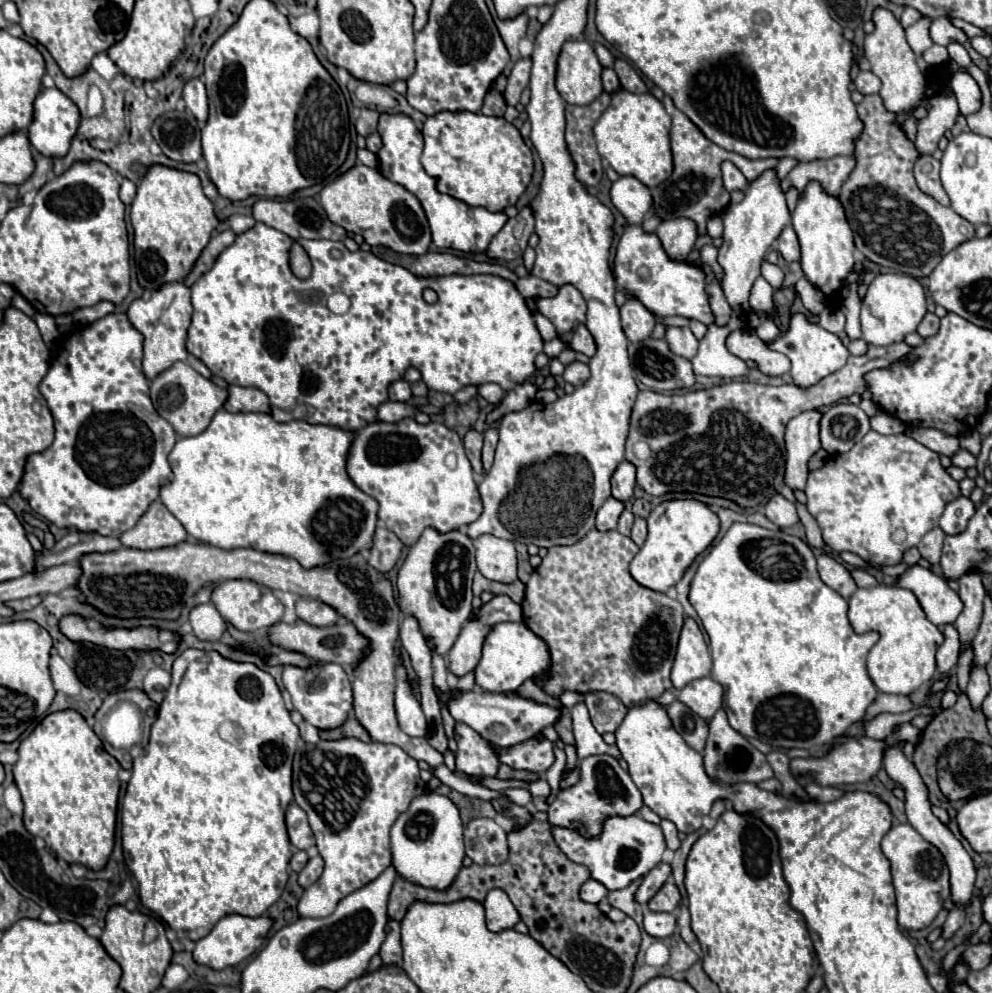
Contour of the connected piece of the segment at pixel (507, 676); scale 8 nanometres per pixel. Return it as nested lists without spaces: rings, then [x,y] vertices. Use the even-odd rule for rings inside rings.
[[[523,621],[513,623],[497,623],[493,631],[485,637],[483,643],[483,657],[475,669],[475,683],[491,693],[515,693],[521,683],[527,679],[545,679],[549,673],[549,649],[545,641],[535,635]]]

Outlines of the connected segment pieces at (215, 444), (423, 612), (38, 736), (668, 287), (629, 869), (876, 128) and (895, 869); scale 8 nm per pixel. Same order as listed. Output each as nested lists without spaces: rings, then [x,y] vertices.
[[[225,409],[217,411],[211,425],[195,435],[195,437],[183,437],[175,443],[173,451],[169,453],[169,465],[173,471],[173,481],[161,489],[161,501],[163,505],[183,523],[187,533],[195,537],[201,543],[221,547],[221,549],[233,549],[233,547],[253,547],[257,551],[285,555],[295,561],[299,561],[305,569],[323,567],[333,559],[347,559],[361,551],[369,551],[373,547],[373,535],[377,527],[377,501],[369,495],[365,495],[347,475],[347,457],[349,447],[353,445],[355,433],[345,431],[341,427],[327,427],[327,425],[313,425],[307,421],[291,421],[291,423],[277,423],[271,415],[265,413],[229,413]]]
[[[425,529],[423,535],[419,537],[419,541],[411,547],[405,563],[401,565],[399,573],[397,573],[397,591],[399,591],[399,607],[403,615],[413,615],[419,621],[421,633],[427,641],[427,647],[431,649],[433,655],[433,665],[435,665],[435,675],[433,675],[433,683],[439,687],[443,703],[447,699],[447,689],[449,689],[449,681],[447,681],[447,651],[453,647],[457,635],[461,633],[461,627],[465,625],[465,621],[469,619],[473,607],[471,607],[471,599],[473,599],[473,591],[471,591],[471,583],[473,583],[473,575],[477,571],[475,565],[475,549],[471,539],[463,533],[463,531],[451,531],[451,533],[437,533],[433,529]]]
[[[73,709],[47,715],[35,731],[21,741],[17,753],[19,761],[13,767],[13,775],[25,803],[23,823],[27,831],[41,837],[65,863],[79,863],[101,871],[115,843],[117,773],[121,769],[115,757],[105,753],[99,737]]]
[[[627,225],[615,253],[615,281],[621,289],[637,295],[637,299],[657,317],[681,315],[701,323],[713,323],[705,293],[705,273],[689,263],[671,261],[655,233],[645,233],[641,225]]]
[[[639,815],[631,817],[609,817],[605,821],[603,835],[599,839],[583,839],[577,831],[553,827],[553,835],[561,851],[575,863],[587,865],[591,877],[603,883],[609,891],[623,889],[635,879],[647,875],[657,863],[661,863],[661,855],[665,851],[665,837],[659,825],[647,823]]]
[[[865,95],[857,105],[857,113],[865,123],[855,143],[857,165],[837,195],[855,235],[855,247],[879,267],[901,271],[915,279],[927,277],[953,247],[973,239],[975,229],[951,207],[939,205],[917,187],[913,165],[921,155],[897,123],[897,115],[885,109],[879,95]]]
[[[909,823],[893,825],[891,831],[883,837],[881,849],[885,857],[891,861],[893,887],[897,897],[897,919],[901,929],[919,931],[927,929],[937,913],[941,911],[945,899],[949,897],[949,869],[945,865],[943,855],[937,847],[927,843]]]

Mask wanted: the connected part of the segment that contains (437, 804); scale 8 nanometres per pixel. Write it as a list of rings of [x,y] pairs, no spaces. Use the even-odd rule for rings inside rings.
[[[425,793],[411,801],[409,809],[399,815],[395,825],[391,827],[391,855],[393,855],[393,867],[397,875],[405,875],[409,883],[417,883],[419,887],[429,887],[435,891],[447,891],[457,877],[457,871],[463,867],[463,823],[459,817],[459,809],[451,803],[449,797],[439,793]],[[427,813],[433,821],[429,825],[427,837],[415,837],[411,839],[407,835],[407,829],[415,825],[415,817]]]

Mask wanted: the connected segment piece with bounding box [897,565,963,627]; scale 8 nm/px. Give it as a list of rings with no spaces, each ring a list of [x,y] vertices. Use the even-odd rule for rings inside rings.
[[[913,565],[907,573],[903,573],[897,585],[915,593],[927,619],[937,627],[953,625],[957,615],[963,611],[959,595],[947,585],[947,581],[919,565]]]

